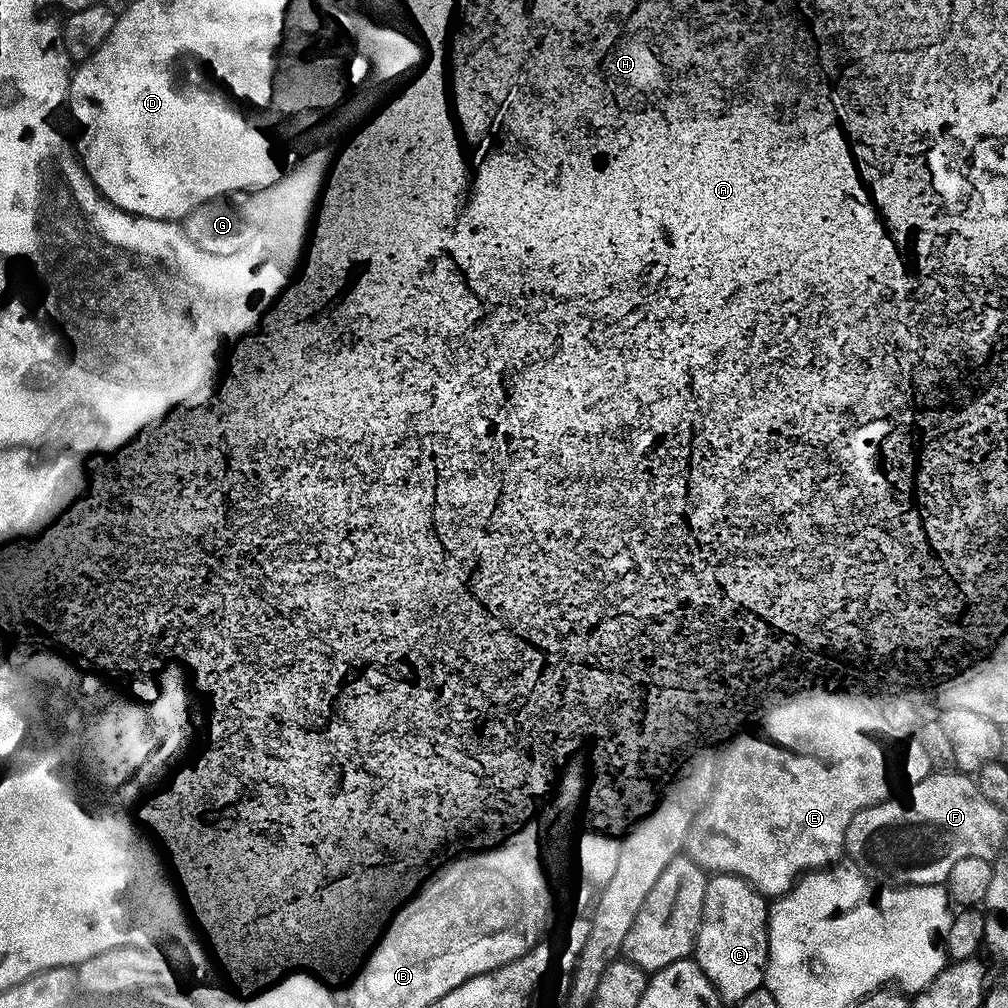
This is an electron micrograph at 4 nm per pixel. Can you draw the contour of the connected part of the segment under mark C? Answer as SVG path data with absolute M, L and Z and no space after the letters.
M713 875L708 881L706 906L694 959L716 987L725 1005L738 1006L768 979L769 901L750 882L737 876Z

